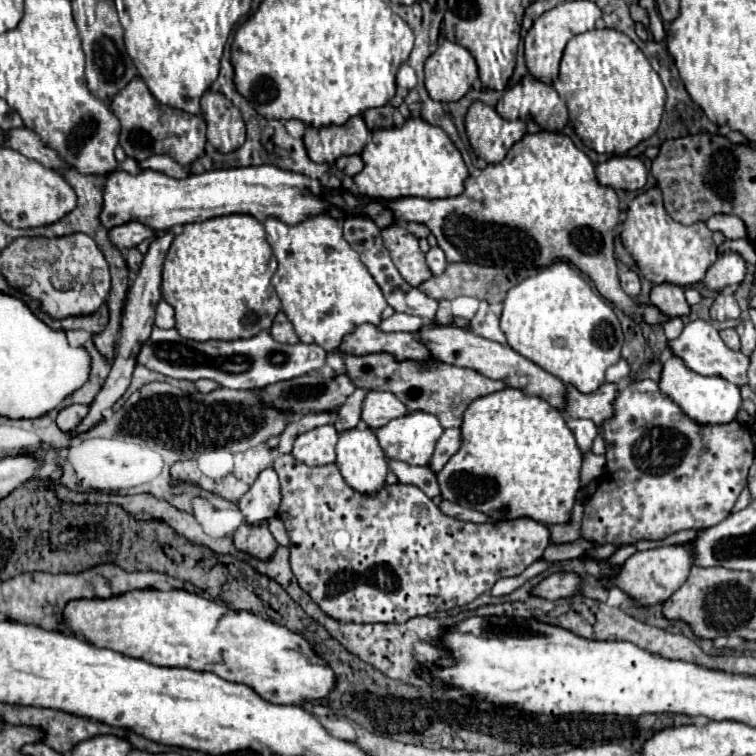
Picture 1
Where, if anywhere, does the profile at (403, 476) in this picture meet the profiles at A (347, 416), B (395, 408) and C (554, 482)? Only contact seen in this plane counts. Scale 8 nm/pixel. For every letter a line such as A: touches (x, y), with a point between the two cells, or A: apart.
A: apart
B: apart
C: touches (438, 484)

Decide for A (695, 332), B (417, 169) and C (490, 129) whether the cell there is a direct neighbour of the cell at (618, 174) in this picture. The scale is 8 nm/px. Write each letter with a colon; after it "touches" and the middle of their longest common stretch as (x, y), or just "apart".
A: apart
B: apart
C: apart

